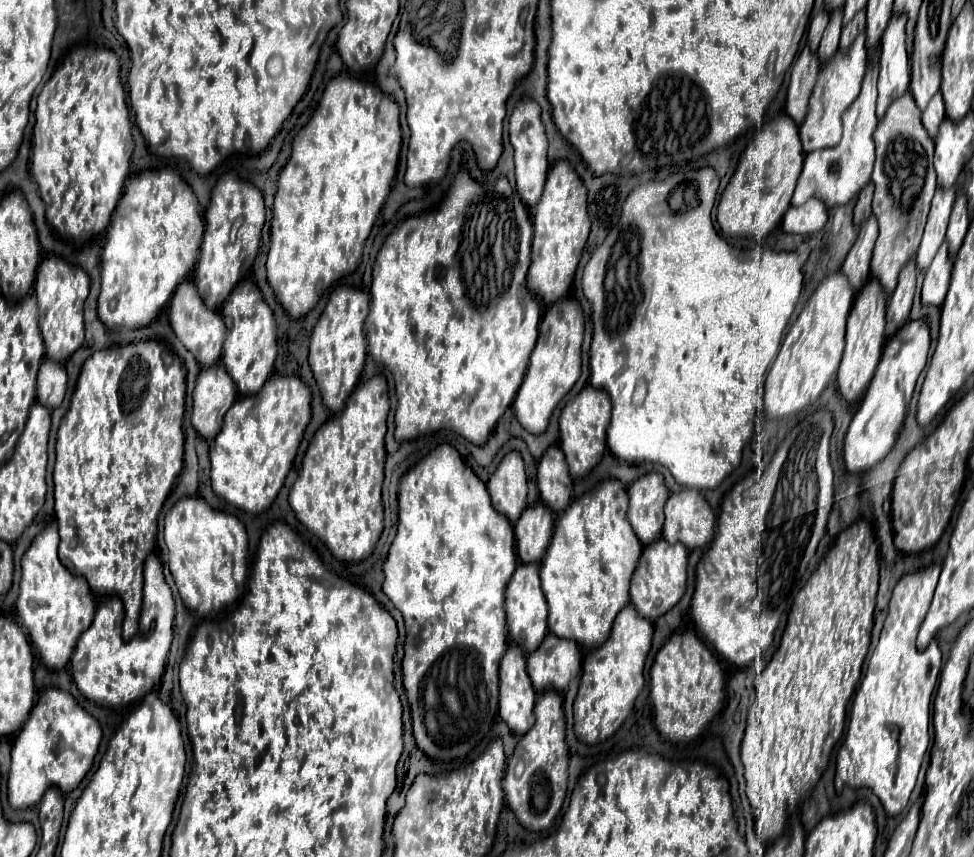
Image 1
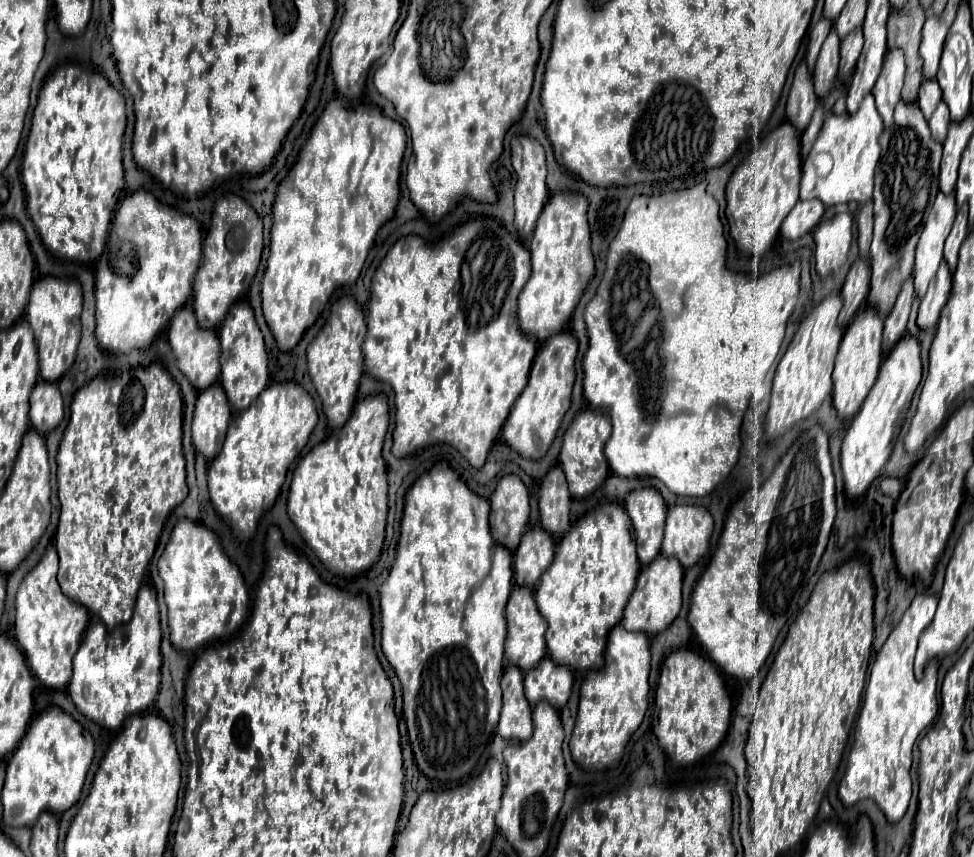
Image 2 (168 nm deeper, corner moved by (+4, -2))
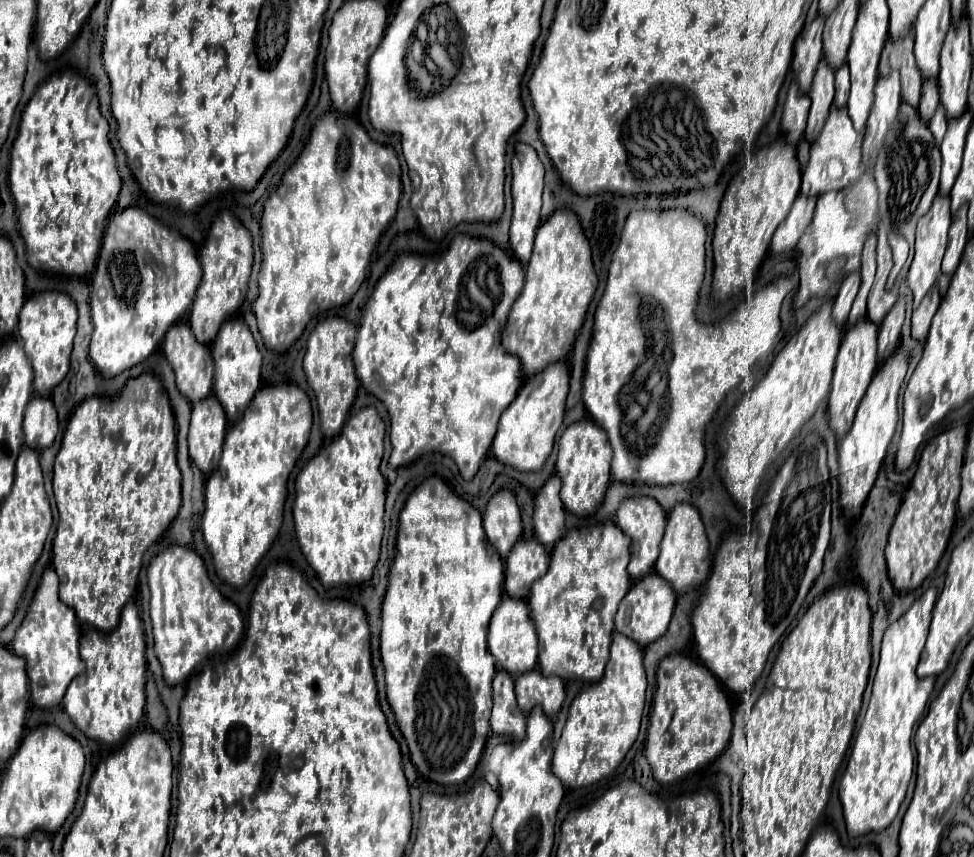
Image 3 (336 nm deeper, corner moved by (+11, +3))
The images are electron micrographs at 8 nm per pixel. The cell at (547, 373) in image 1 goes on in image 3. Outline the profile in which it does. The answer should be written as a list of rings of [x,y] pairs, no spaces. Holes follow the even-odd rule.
[[[553,363],[535,377],[527,379],[515,401],[501,413],[491,455],[499,463],[509,465],[523,473],[541,471],[541,467],[551,455],[557,429],[563,423],[567,391],[569,391],[569,371],[565,363]]]

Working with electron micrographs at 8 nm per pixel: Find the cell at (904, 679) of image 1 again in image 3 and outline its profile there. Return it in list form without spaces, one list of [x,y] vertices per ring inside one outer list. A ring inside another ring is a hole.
[[[927,589],[911,605],[911,609],[893,621],[885,631],[869,709],[855,737],[847,769],[839,783],[839,797],[851,837],[887,829],[899,813],[909,779],[913,775],[915,751],[911,747],[911,737],[917,721],[927,709],[933,689],[933,679],[919,679],[915,669],[927,641],[935,599],[937,589]]]

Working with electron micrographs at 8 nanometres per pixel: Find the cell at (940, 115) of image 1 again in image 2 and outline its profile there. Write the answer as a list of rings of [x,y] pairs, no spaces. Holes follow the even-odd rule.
[[[944,102],[938,104],[938,108],[934,110],[932,118],[928,120],[928,126],[930,126],[930,132],[932,132],[932,138],[942,142],[944,136],[946,136],[946,130],[948,130],[948,124],[950,124],[950,116],[948,116],[948,106]]]

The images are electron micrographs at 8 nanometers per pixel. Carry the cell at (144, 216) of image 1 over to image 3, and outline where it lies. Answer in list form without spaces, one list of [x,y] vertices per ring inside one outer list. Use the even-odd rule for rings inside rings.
[[[139,207],[117,211],[105,231],[91,281],[93,337],[89,357],[105,379],[145,361],[167,329],[183,321],[201,283],[201,265],[191,241],[167,229]]]

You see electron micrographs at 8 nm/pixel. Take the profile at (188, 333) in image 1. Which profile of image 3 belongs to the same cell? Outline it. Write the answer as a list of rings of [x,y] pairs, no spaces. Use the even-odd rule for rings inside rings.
[[[177,323],[169,329],[169,335],[165,335],[163,351],[165,351],[165,357],[167,357],[169,365],[175,371],[177,389],[191,403],[197,403],[197,401],[211,395],[211,389],[213,389],[213,357],[211,357],[211,351],[207,347],[201,347],[197,343],[197,339],[193,339],[193,331],[187,323]]]

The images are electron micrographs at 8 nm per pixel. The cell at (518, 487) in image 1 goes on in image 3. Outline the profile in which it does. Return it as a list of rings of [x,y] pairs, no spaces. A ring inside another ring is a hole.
[[[509,489],[499,491],[495,497],[491,497],[483,515],[483,527],[489,543],[505,559],[523,531],[519,507]]]

